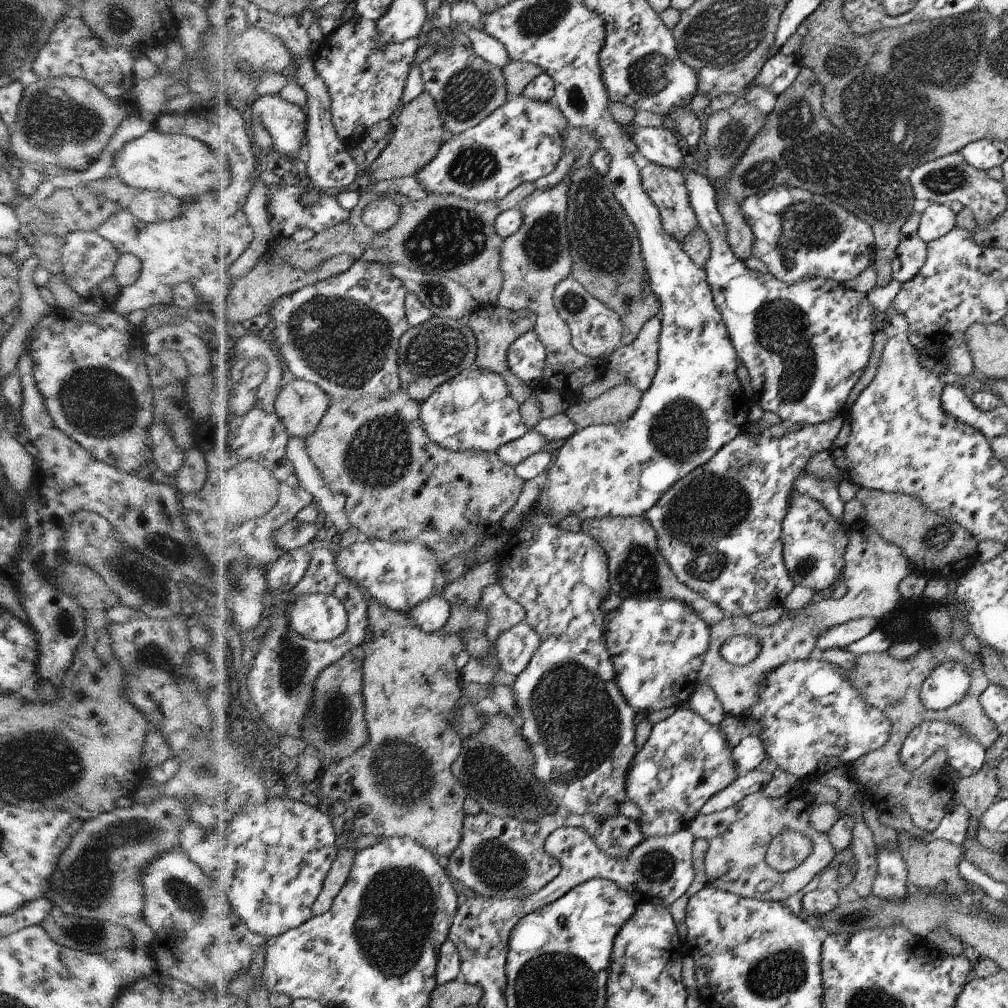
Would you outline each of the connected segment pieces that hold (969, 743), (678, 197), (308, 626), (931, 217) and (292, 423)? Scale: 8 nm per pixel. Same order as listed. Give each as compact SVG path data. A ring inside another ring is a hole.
M938 715L936 718L924 721L914 730L911 730L910 736L903 742L899 754L899 761L905 769L913 771L915 768L917 769L919 766L922 766L924 761L928 760L930 755L934 754L941 746L944 746L947 751L946 762L948 762L950 771L955 773L955 775L968 778L978 774L983 769L986 763L986 758L984 757L986 749L968 736L962 735L963 733L958 728L947 724L946 721Z
M651 163L640 170L640 176L643 189L647 191L647 195L659 209L663 229L678 244L684 243L687 237L699 226L697 214L691 206L691 194L689 194L688 182L684 174L680 170L675 171Z
M327 592L320 595L302 593L287 610L289 626L304 638L328 642L343 637L349 631L349 612L343 599Z
M934 203L922 213L918 234L925 242L936 241L958 227L958 214L949 206Z
M296 377L279 394L277 411L291 436L307 438L317 429L334 400L319 384Z

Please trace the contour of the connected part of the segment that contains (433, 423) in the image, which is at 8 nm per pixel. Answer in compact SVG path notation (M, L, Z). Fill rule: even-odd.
M476 364L464 369L462 374L440 385L432 396L422 403L421 417L430 438L451 451L474 451L475 453L497 453L501 447L523 437L530 429L524 421L522 404L511 394L502 375L478 367Z

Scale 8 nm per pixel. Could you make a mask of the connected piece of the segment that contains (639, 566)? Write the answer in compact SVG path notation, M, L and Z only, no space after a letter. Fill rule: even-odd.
M608 515L584 519L581 523L581 531L595 538L596 542L599 542L600 546L603 547L607 554L611 592L618 594L620 598L680 599L696 610L711 627L727 616L719 606L679 581L678 576L668 566L666 559L659 550L658 534L646 516L621 517L620 515Z

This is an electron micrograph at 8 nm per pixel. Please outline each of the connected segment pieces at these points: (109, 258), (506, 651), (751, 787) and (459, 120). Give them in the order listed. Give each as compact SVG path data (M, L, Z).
M72 231L66 235L59 250L59 262L62 263L61 276L80 296L81 302L92 302L102 311L112 311L122 289L114 272L120 255L119 250L96 231Z
M524 620L499 634L496 642L497 660L504 672L519 676L540 646L539 634Z
M774 768L754 769L745 775L739 775L736 780L728 785L726 789L716 793L708 800L707 804L699 810L702 815L717 813L726 810L733 804L740 802L745 796L753 795L763 790L766 785L774 778Z
M456 40L444 50L435 52L429 59L420 64L422 77L425 82L425 89L431 92L439 104L443 114L443 120L447 122L447 128L456 133L463 133L470 127L482 122L488 115L491 115L497 108L500 108L508 99L507 79L504 70L482 59L476 55L473 49L464 43L456 44Z

